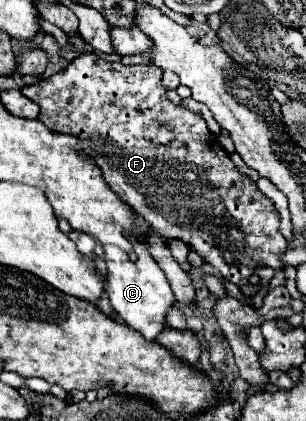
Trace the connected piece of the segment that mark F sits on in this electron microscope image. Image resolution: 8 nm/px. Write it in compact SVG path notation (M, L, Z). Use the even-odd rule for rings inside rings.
M82 54L72 60L66 70L52 78L38 80L32 86L22 86L20 92L40 106L38 120L42 124L52 132L70 134L80 140L80 152L100 166L112 192L138 212L162 238L180 238L190 250L198 252L204 262L212 264L226 280L238 286L248 284L248 278L256 270L256 260L266 262L266 266L276 272L282 270L280 256L288 242L278 230L280 216L272 200L266 198L248 176L238 172L198 114L168 100L166 88L162 86L162 70L156 64L124 66L122 62L106 62L94 54ZM150 124L164 124L172 130L174 140L168 146L154 146L144 138L144 130Z

